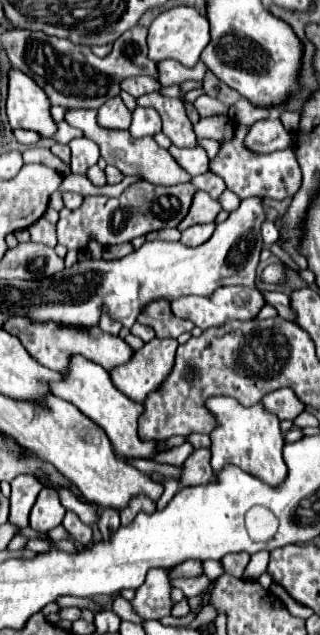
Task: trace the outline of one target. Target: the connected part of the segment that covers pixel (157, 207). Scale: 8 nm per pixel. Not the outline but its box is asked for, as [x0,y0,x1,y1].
[57,180,195,250]

